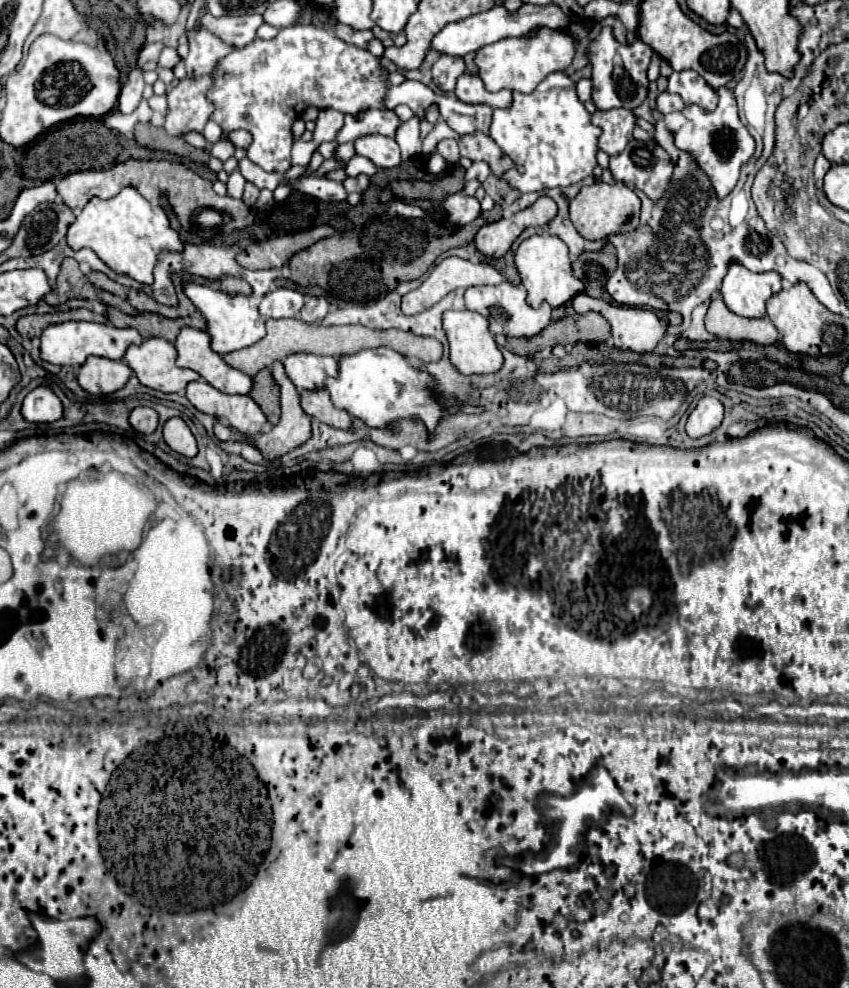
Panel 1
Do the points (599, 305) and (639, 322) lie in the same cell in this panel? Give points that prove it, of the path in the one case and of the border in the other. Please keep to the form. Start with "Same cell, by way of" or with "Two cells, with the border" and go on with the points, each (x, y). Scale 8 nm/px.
Same cell, by way of (618, 316)

